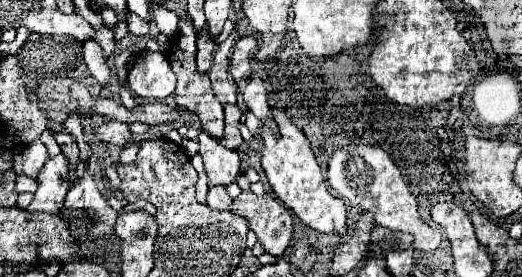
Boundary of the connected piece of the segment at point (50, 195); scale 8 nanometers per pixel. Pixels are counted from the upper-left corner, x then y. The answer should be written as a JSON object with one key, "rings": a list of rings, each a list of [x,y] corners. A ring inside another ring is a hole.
{"rings":[[[58,154],[50,158],[42,170],[38,172],[38,190],[34,194],[34,200],[30,202],[28,210],[34,212],[48,212],[48,214],[60,214],[62,200],[70,188],[68,182],[68,158]]]}

